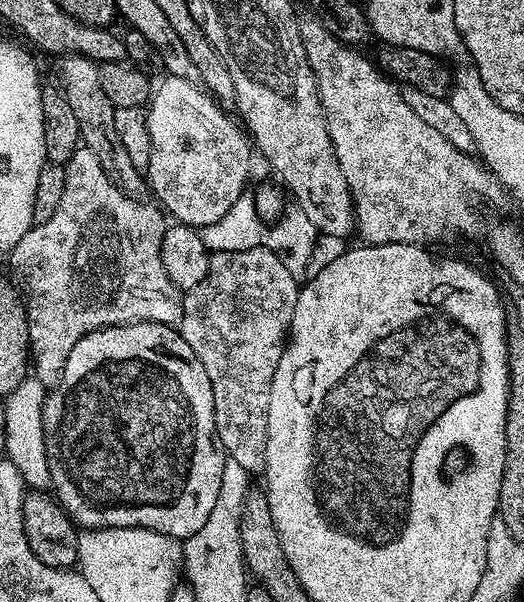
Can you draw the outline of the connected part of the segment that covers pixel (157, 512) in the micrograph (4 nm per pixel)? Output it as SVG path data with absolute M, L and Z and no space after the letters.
M136 320L130 324L114 324L111 328L98 328L69 350L65 370L59 383L54 385L43 397L43 425L45 426L45 450L47 465L51 475L51 488L63 511L71 517L80 529L89 528L148 528L166 536L173 536L182 542L192 536L205 518L213 511L217 503L217 494L221 491L224 453L215 434L215 411L213 410L213 386L201 358L193 354L193 346L172 325L158 324L152 320Z

